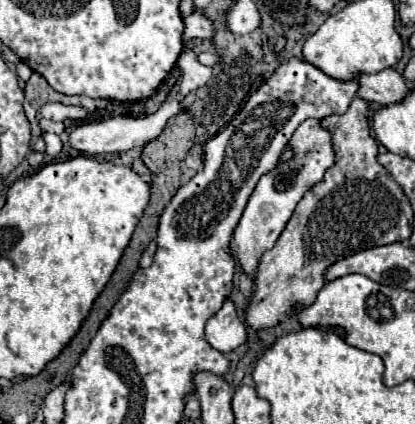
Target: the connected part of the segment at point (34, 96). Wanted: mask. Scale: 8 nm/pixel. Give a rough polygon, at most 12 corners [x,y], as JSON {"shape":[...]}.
{"shape":[[41,75],[27,81],[25,99],[35,109],[59,101],[81,105],[89,113],[101,109],[101,101],[67,97],[51,89]]}

